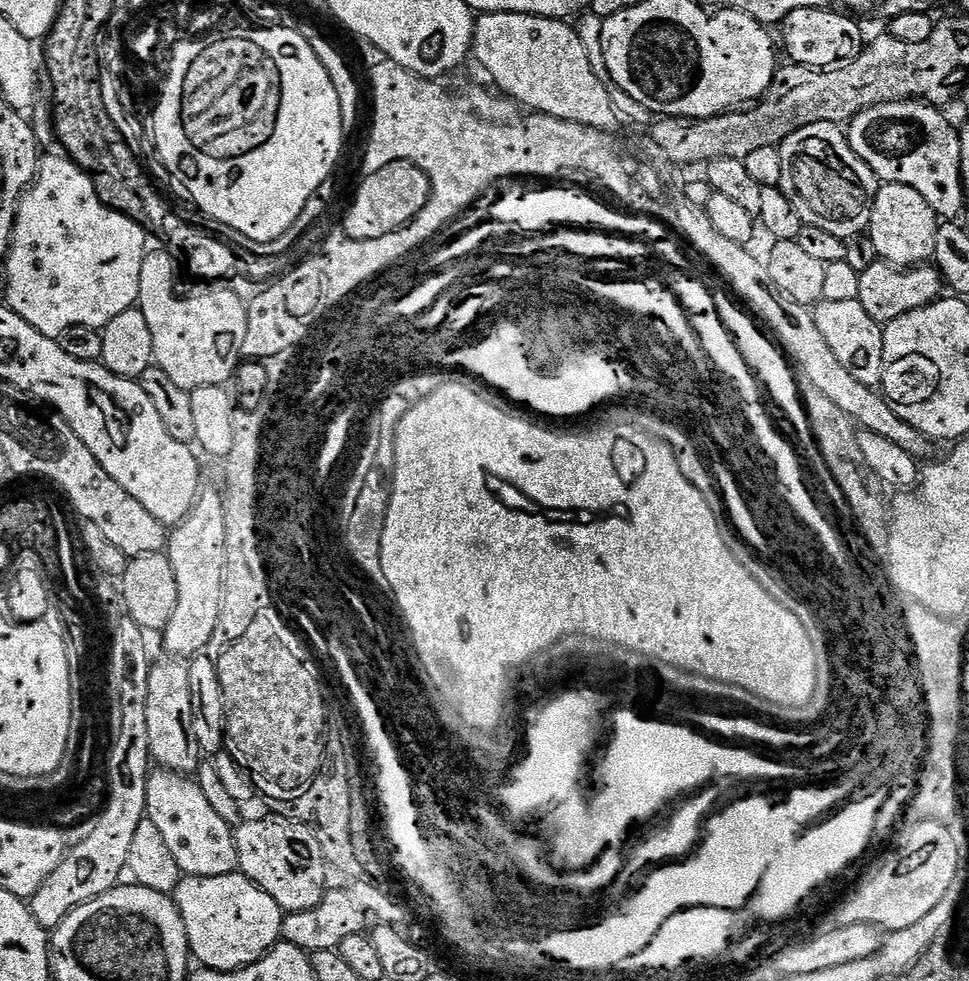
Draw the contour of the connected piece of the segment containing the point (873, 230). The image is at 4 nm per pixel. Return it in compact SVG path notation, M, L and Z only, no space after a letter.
M881 183L874 198L866 232L874 238L874 247L878 249L883 263L894 264L898 268L911 268L931 261L937 227L936 212L926 202L926 198L918 194L918 190L901 184Z

